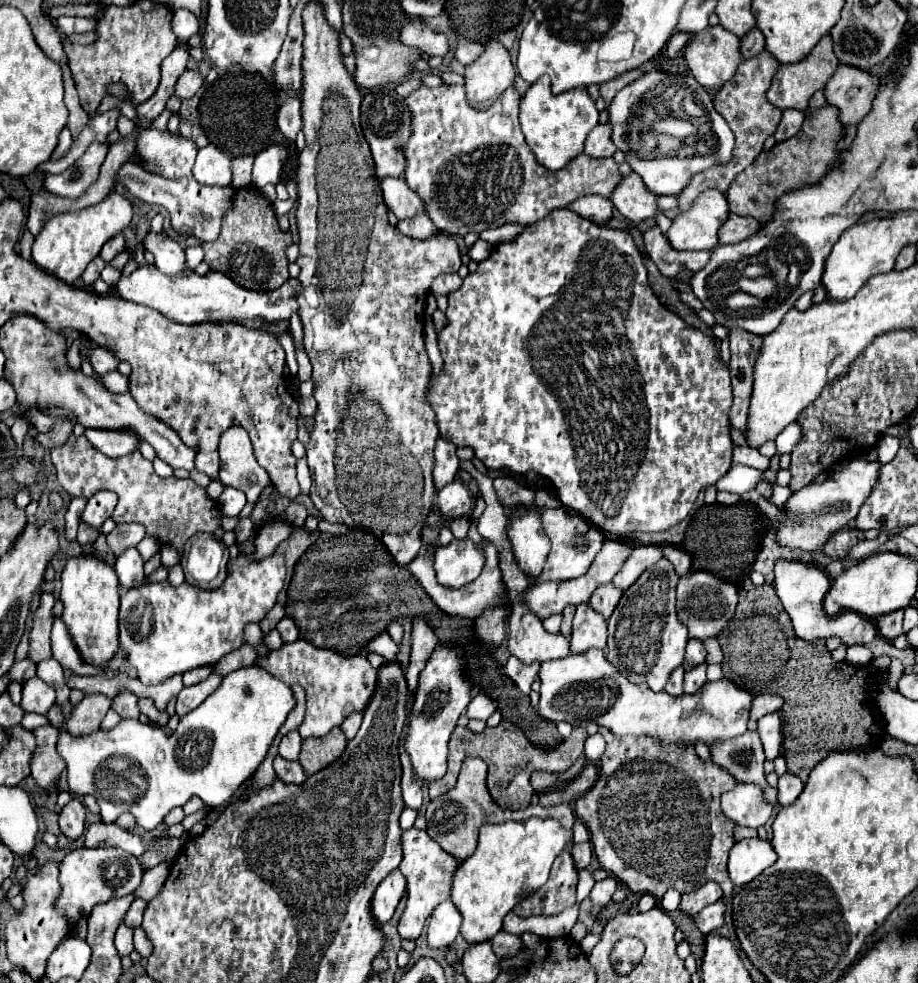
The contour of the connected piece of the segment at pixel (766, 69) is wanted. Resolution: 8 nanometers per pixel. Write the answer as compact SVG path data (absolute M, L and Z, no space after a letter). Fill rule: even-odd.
M760 52L758 56L750 58L750 60L744 60L734 78L728 80L714 96L714 108L724 116L724 120L728 122L730 130L734 132L734 138L736 138L736 144L734 144L734 152L732 152L732 160L728 164L716 164L704 172L698 172L696 176L692 176L692 180L688 182L688 188L684 188L684 192L680 192L678 196L678 208L680 210L688 210L694 202L694 198L706 190L706 188L716 188L718 192L726 192L730 182L734 180L736 174L740 174L746 166L750 166L756 156L762 152L762 146L764 146L764 140L776 132L778 128L778 122L782 118L782 112L778 108L774 108L772 104L768 104L766 100L766 90L772 82L772 76L776 72L780 64L768 56L768 52Z

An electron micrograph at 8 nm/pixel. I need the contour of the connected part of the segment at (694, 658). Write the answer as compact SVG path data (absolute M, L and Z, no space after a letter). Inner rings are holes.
M688 640L682 668L684 668L684 670L696 668L696 666L700 666L700 664L706 662L706 656L708 656L708 652L706 652L706 648L704 648L704 644L702 644L700 640Z

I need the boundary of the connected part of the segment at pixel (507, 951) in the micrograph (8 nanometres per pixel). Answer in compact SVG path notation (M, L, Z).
M504 930L498 932L490 942L492 942L494 954L498 958L514 956L516 952L520 952L520 946L522 946L522 942L520 942L520 938L516 934L510 934L510 932L504 932Z

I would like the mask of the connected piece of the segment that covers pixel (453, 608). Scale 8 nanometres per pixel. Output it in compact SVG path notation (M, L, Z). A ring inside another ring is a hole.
M478 538L478 542L484 546L484 552L486 552L486 566L484 566L484 572L478 580L474 580L472 584L464 586L464 588L444 588L436 576L434 576L434 568L432 568L432 560L434 560L434 550L432 548L426 548L424 554L418 554L410 564L408 564L408 570L416 576L416 580L422 584L422 588L428 592L428 596L432 598L432 602L448 616L460 616L460 618L476 618L480 616L490 604L496 602L496 598L500 600L500 596L504 596L506 592L504 590L504 582L502 582L502 576L500 576L500 566L498 566L498 552L496 552L496 546L486 540L486 538Z

